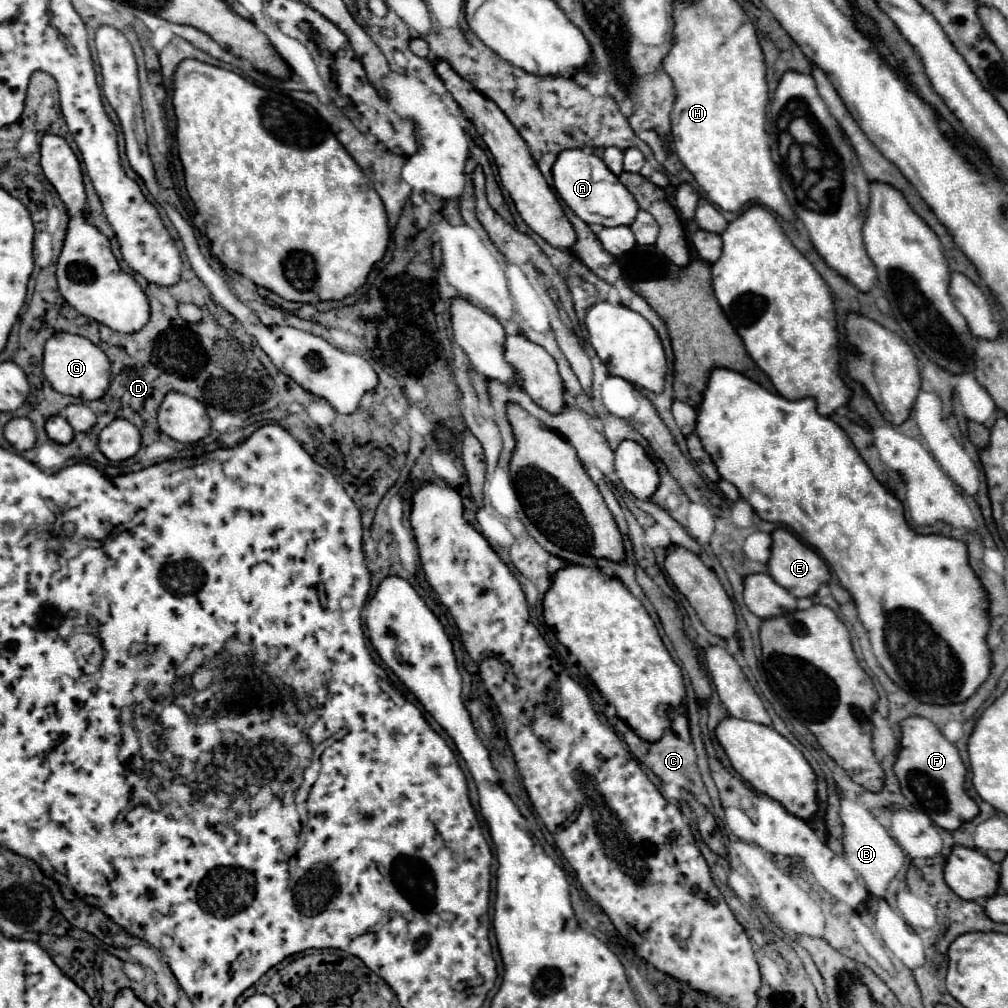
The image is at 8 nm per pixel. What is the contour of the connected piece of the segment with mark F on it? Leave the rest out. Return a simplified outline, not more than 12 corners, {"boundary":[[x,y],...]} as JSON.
{"boundary":[[922,716],[900,722],[894,774],[934,824],[978,814],[952,742]]}

